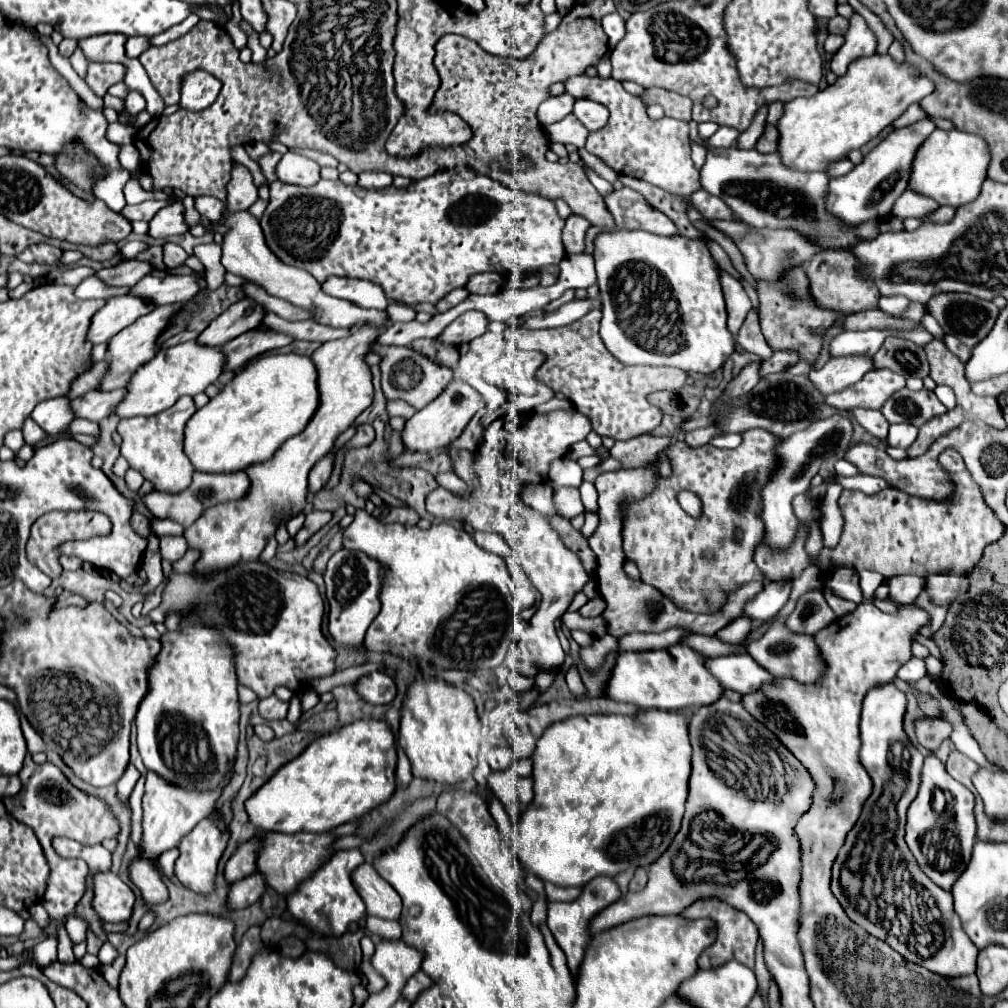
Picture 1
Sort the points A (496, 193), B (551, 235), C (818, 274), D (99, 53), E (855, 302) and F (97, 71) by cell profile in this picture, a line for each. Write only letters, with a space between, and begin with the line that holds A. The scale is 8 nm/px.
A B
C E
D
F

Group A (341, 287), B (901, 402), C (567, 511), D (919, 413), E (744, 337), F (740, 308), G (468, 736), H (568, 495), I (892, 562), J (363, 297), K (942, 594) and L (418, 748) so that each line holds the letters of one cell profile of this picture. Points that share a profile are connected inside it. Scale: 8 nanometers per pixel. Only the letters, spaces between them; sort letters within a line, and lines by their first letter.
A J
B D
C H
E
F
G L
I
K

